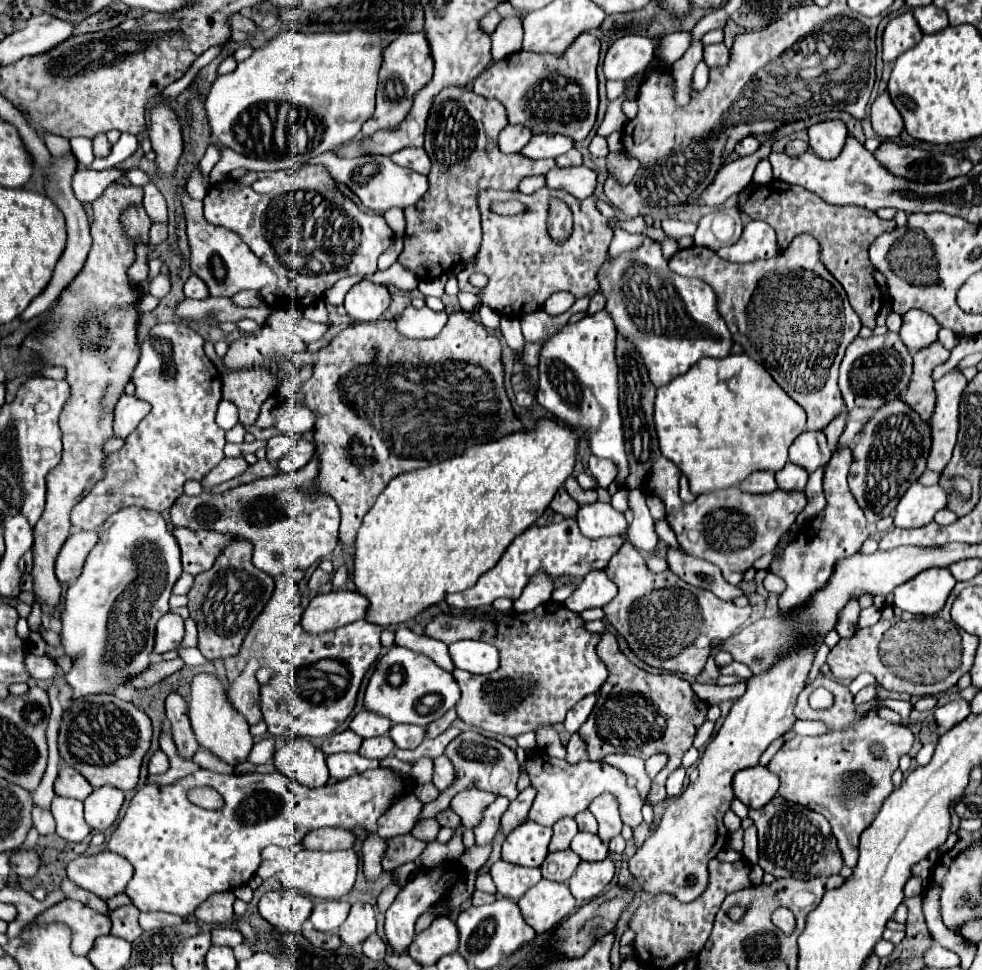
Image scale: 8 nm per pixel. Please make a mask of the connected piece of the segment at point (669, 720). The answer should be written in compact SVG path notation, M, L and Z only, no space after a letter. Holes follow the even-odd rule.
M611 633L601 635L601 641L597 643L597 655L605 663L609 677L599 689L597 703L589 715L589 721L585 721L585 725L579 729L579 735L587 745L589 759L605 757L615 751L623 751L625 755L635 755L641 759L649 759L655 753L669 753L669 763L652 780L648 796L652 806L663 803L667 797L665 781L681 765L683 755L691 749L697 729L707 719L709 705L693 693L689 681L671 673L651 675L635 667L619 651L617 639ZM611 741L625 741L625 749L621 743L615 745Z

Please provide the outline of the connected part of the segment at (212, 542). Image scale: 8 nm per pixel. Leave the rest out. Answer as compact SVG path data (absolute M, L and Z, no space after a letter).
M177 527L173 535L181 547L183 571L191 573L193 577L203 571L209 571L215 559L223 553L227 545L245 539L233 533L219 533L219 531L205 531L205 529L191 531L191 529L181 529L181 527Z

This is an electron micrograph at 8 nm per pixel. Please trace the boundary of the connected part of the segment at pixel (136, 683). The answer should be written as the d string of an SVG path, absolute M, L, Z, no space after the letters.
M150 657L150 666L145 673L133 677L133 681L127 683L127 687L137 687L137 689L145 689L145 687L153 687L155 683L163 681L165 677L177 673L185 663L181 657L173 659L173 661L163 661L161 657Z

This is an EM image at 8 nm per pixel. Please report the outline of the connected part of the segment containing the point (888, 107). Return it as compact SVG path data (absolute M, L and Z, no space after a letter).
M887 93L879 95L875 99L875 103L871 105L871 123L873 123L873 129L875 129L875 133L879 137L897 139L901 135L901 131L903 131L903 117L895 109L895 105L891 103Z

